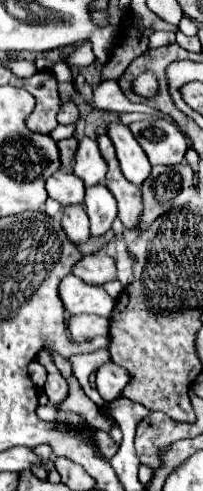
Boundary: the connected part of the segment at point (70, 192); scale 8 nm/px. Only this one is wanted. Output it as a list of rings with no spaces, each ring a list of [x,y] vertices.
[[[63,171],[53,173],[47,179],[45,189],[47,189],[47,195],[59,201],[61,205],[83,203],[83,197],[85,197],[85,185],[73,173],[63,173]]]

